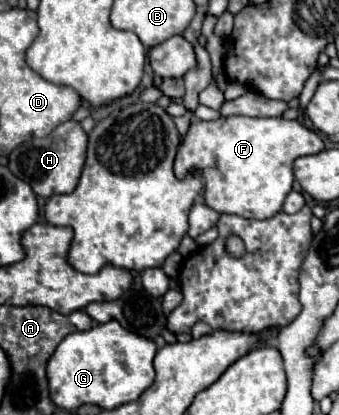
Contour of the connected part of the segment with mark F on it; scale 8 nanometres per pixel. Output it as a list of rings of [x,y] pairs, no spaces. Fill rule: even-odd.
[[[222,116],[214,122],[192,120],[184,144],[178,148],[174,172],[178,178],[192,172],[202,176],[206,182],[204,202],[216,212],[264,220],[282,210],[294,182],[294,160],[322,150],[320,134],[296,120],[250,116]]]

